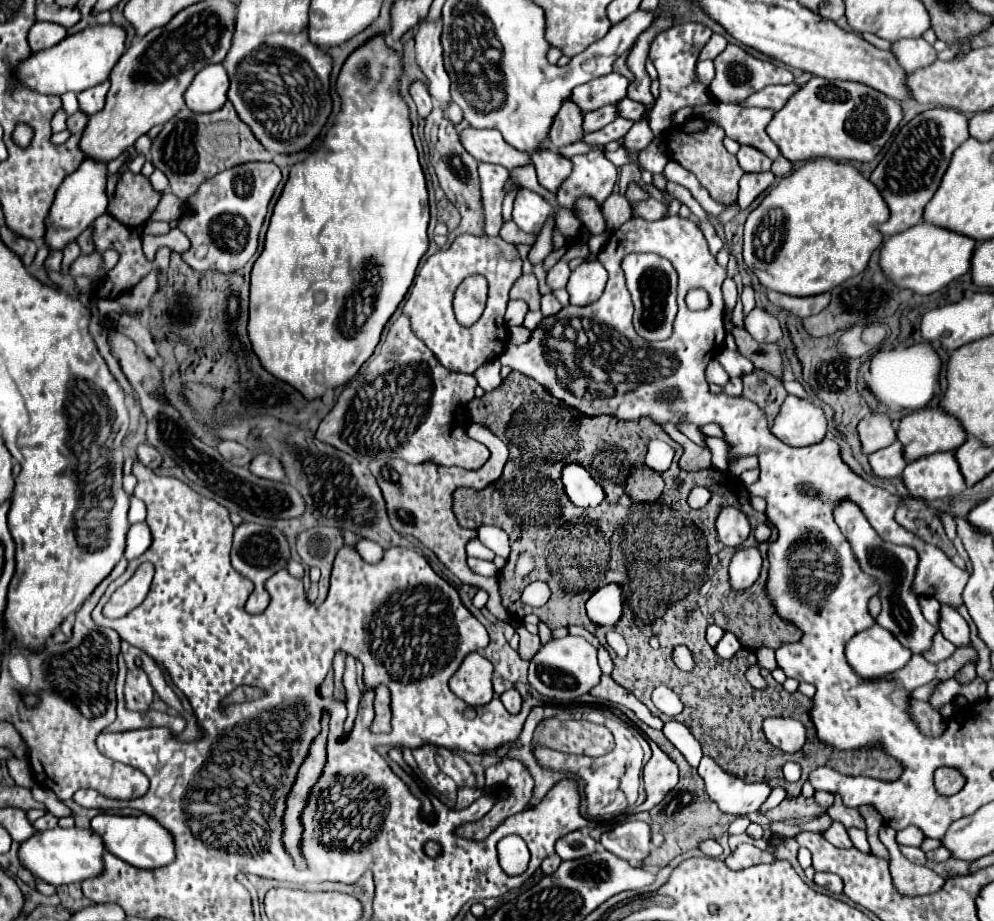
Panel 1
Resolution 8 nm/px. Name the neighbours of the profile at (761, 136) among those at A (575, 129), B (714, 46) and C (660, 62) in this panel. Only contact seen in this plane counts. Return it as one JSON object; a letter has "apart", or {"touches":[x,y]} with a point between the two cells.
{"A":"apart","B":"apart","C":{"touches":[701,104]}}

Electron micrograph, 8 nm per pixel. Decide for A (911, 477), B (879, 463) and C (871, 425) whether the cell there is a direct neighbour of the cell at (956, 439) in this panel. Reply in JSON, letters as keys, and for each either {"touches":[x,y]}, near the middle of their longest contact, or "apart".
{"A":{"touches":[930,454]},"B":{"touches":[901,451]},"C":{"touches":[895,431]}}

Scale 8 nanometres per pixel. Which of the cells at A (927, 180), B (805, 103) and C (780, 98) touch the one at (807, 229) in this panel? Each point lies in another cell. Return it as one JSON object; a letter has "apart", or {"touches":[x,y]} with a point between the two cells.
{"A":{"touches":[886,205]},"B":{"touches":[804,161]},"C":"apart"}

